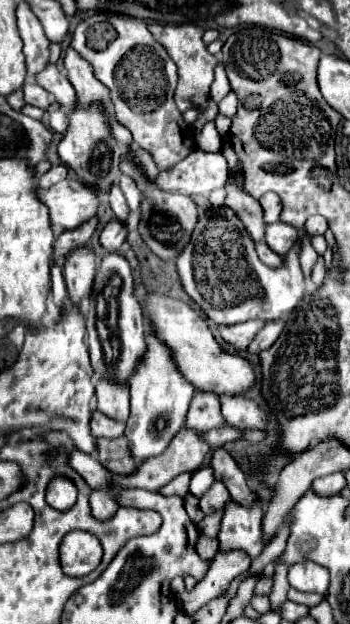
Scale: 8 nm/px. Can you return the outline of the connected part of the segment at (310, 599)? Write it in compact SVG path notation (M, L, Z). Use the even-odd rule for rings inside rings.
M289 589L289 599L293 603L303 603L307 607L313 607L313 605L319 605L325 597L323 595L317 595L317 593L299 593L295 589Z

